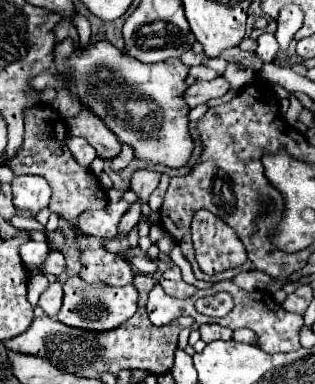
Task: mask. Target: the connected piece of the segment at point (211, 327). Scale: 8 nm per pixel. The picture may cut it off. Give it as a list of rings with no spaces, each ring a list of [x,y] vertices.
[[[204,324],[200,326],[200,338],[204,342],[214,342],[214,340],[230,340],[232,338],[232,330],[218,326],[218,324]]]

